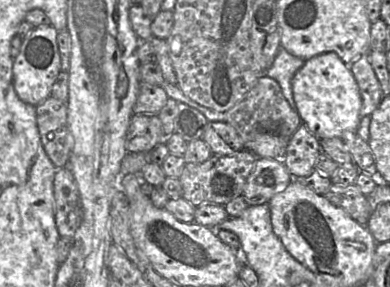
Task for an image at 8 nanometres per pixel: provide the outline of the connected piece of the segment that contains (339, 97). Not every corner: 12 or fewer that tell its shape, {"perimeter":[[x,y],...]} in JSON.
{"perimeter":[[335,52],[292,79],[297,112],[319,140],[359,127],[362,98]]}

